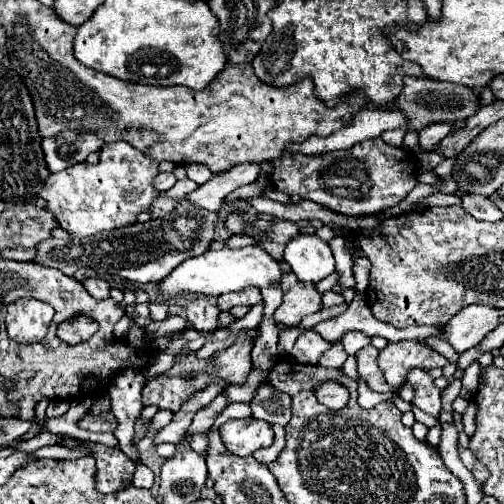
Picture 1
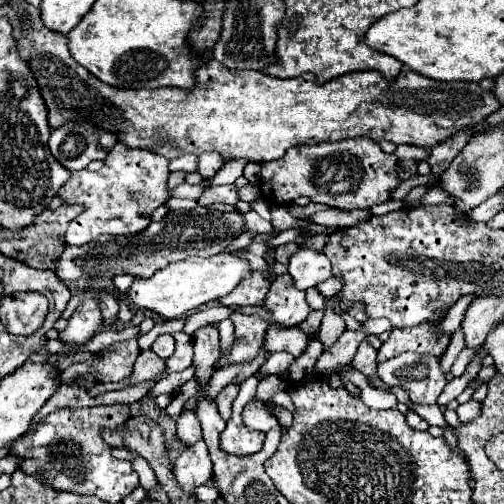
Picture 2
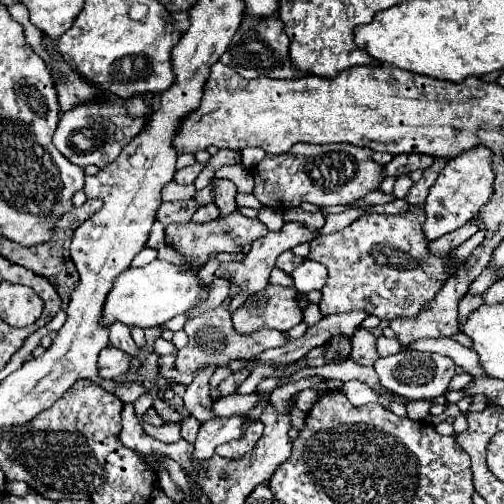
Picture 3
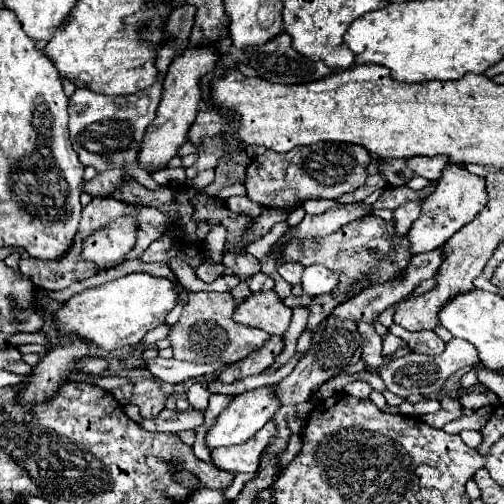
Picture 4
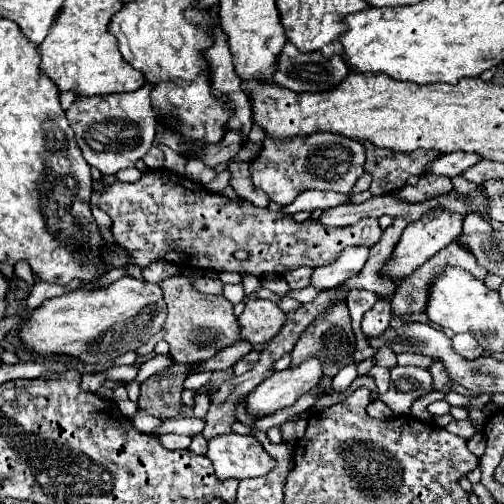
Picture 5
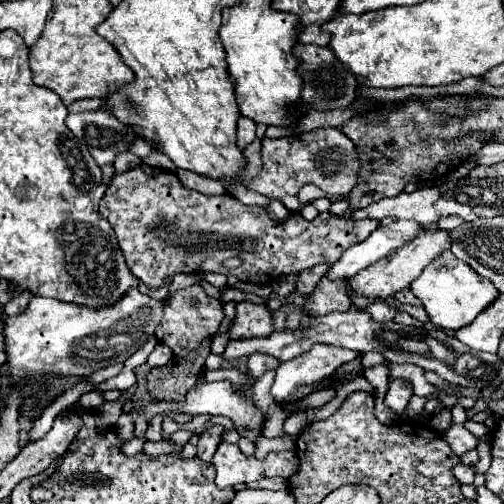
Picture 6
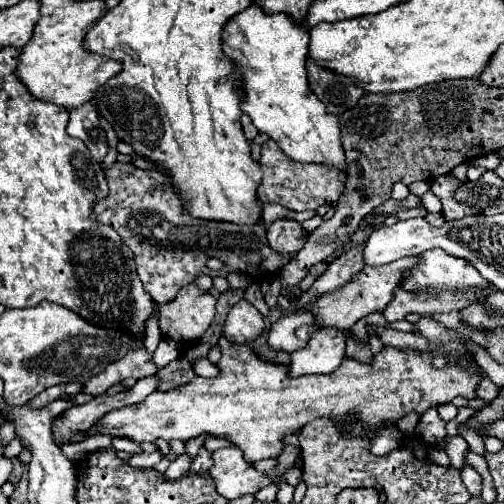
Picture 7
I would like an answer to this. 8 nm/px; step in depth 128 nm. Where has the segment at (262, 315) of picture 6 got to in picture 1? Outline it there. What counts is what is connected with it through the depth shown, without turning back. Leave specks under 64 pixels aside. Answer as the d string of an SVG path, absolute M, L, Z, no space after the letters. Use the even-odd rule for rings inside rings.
M292 272L284 274L284 300L276 308L274 318L284 326L296 326L304 316L322 308L322 294L314 282L300 282ZM238 338L230 348L214 352L210 358L198 358L196 352L190 352L188 356L180 356L172 368L168 368L164 374L146 380L144 390L142 390L142 404L144 406L158 406L160 410L170 410L178 412L180 406L204 390L208 384L222 380L226 386L240 386L248 378L252 370L252 360L250 360L250 350L252 350L252 340Z

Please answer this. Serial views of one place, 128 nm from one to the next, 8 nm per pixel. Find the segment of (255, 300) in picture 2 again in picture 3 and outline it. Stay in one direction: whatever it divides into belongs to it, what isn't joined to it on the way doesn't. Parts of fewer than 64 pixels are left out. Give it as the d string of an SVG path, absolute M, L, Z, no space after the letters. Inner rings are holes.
M288 222L278 232L268 232L266 236L254 240L250 252L246 254L246 260L244 262L228 262L228 264L222 264L222 270L224 270L222 276L230 280L230 298L234 298L240 292L248 292L252 296L252 294L264 290L270 284L270 272L276 266L276 258L280 256L280 252L290 250L290 248L302 244L302 242L310 242L310 240L314 240L316 234L318 232L312 232L312 230L304 228L302 224Z

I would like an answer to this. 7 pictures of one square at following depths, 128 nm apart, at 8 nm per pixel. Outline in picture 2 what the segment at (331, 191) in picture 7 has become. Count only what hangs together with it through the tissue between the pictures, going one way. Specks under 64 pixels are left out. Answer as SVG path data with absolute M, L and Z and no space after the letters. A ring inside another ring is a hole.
M360 136L340 142L288 148L282 158L262 164L260 188L262 196L276 204L290 204L298 196L308 196L312 202L340 210L370 210L372 206L390 200L390 192L402 184L396 168L398 160L394 154L386 154L376 140ZM332 182L344 182L354 198L330 198Z

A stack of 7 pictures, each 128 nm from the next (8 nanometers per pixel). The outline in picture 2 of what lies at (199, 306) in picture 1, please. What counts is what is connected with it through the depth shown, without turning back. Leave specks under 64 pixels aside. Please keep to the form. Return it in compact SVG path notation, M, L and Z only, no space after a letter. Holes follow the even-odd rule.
M206 324L194 332L194 364L196 376L204 386L208 378L214 374L212 364L218 360L220 354L220 336L216 324Z

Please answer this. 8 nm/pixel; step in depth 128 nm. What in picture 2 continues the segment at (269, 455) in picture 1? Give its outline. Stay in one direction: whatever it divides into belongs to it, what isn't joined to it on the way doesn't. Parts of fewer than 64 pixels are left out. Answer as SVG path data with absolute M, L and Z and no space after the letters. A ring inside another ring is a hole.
M252 400L244 406L242 418L246 420L246 426L252 430L272 430L278 426L276 418L262 406L262 400Z

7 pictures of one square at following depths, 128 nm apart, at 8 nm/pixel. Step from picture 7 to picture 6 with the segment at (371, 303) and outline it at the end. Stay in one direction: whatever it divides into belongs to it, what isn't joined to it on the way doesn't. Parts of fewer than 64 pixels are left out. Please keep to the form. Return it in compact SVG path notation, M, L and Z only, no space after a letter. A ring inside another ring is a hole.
M422 230L414 240L408 240L406 244L402 244L402 248L396 248L390 256L380 258L376 264L372 264L370 268L364 268L364 272L358 272L350 284L352 290L356 294L362 296L374 296L374 298L388 298L394 296L398 290L404 290L412 284L412 280L422 272L422 268L426 268L428 262L432 262L436 256L440 256L440 252L450 250L452 246L452 238L448 230Z

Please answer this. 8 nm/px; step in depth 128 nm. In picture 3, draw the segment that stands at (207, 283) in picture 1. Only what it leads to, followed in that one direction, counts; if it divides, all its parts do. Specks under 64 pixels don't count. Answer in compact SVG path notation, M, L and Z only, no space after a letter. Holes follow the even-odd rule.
M154 260L142 268L128 268L124 270L112 292L108 294L108 300L104 304L102 312L102 326L110 326L114 320L124 322L126 326L140 326L140 328L152 328L162 326L170 318L184 314L188 308L194 306L194 302L210 292L210 284L202 286L198 278L198 270L186 270L178 264L166 262L166 260Z

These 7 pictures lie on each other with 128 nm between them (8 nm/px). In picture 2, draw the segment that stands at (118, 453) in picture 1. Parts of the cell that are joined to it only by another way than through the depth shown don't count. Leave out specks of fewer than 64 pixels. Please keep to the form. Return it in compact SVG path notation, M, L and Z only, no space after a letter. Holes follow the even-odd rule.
M114 404L114 406L94 406L94 408L64 408L64 410L56 410L52 414L48 414L46 418L42 418L42 422L38 422L32 428L30 436L24 436L22 440L12 444L12 454L22 456L22 468L32 474L42 476L42 480L46 484L52 484L52 488L60 488L60 490L74 490L80 494L94 494L102 500L108 502L122 502L136 486L138 486L138 474L132 470L132 464L128 464L126 460L118 460L110 454L110 446L96 434L100 434L102 428L116 428L118 424L124 422L124 418L130 416L130 408L128 404Z

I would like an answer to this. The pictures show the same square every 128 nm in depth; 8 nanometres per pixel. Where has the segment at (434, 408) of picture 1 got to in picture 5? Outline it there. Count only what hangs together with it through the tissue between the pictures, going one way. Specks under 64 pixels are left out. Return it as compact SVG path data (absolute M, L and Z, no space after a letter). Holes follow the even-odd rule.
M454 336L452 350L466 360L476 360L482 356L482 348L476 344L476 340L472 340L472 336ZM394 366L390 370L390 390L382 394L382 402L386 402L396 414L410 414L410 406L416 398L432 392L432 374L428 368L418 366Z

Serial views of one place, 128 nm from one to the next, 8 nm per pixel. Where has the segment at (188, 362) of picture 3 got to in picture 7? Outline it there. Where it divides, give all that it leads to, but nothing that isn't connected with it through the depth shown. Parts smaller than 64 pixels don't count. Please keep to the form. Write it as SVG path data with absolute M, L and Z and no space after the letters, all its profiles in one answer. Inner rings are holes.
M188 284L172 302L160 306L160 332L188 348L210 328L214 320L214 306L216 298L198 290L196 284Z

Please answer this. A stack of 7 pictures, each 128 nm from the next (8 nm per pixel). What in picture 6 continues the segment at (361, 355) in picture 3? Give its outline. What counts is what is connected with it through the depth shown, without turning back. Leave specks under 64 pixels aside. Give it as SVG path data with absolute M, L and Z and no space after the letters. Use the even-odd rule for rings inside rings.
M374 302L374 304L370 304L370 306L366 308L366 312L372 316L374 322L388 322L390 318L394 318L396 308L388 306L386 302Z

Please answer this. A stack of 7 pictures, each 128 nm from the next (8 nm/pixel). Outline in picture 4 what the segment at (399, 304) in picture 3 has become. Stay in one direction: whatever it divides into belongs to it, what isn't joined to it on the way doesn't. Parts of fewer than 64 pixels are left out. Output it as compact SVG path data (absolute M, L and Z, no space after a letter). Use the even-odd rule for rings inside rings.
M376 214L362 216L362 220L354 220L340 228L338 232L316 238L316 240L292 240L284 250L286 262L300 262L302 266L310 264L322 264L328 270L336 272L340 276L340 282L334 292L352 292L352 288L362 282L364 288L376 286L376 284L386 284L390 280L400 280L404 278L406 268L412 262L410 254L410 242L408 236L396 236L396 228L392 224L394 220L382 220Z

